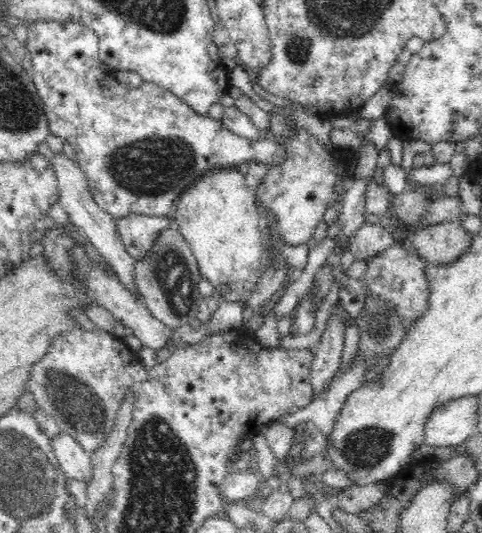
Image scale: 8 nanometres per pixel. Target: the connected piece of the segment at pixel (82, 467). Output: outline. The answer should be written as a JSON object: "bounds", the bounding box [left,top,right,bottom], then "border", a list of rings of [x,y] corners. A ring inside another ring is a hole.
{"bounds":[51,431,93,484],"border":[[[62,431],[55,439],[51,439],[51,445],[68,479],[84,481],[87,484],[91,481],[93,475],[91,456],[72,435]]]}

